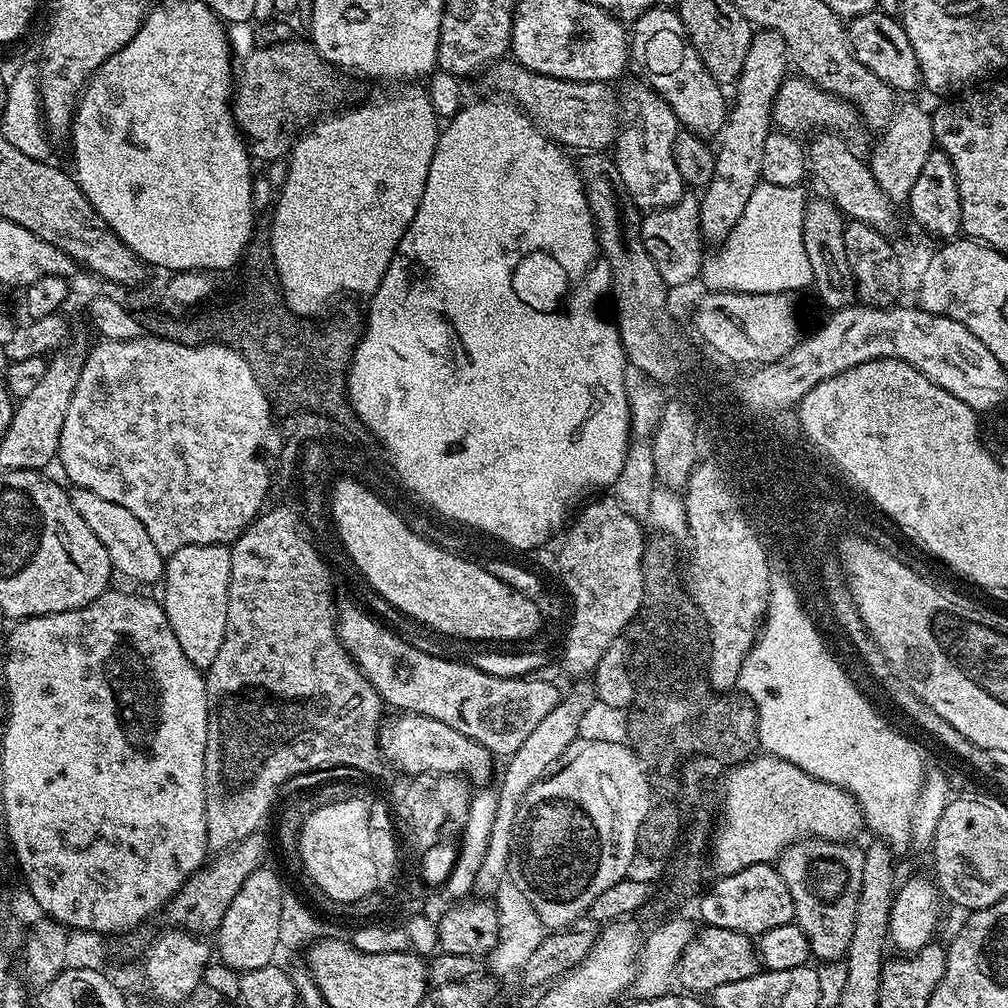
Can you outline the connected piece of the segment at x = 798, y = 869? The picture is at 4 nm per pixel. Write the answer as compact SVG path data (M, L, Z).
M800 840L780 855L778 867L790 898L794 898L794 920L810 942L817 961L843 961L854 934L854 910L862 890L864 848L839 840Z

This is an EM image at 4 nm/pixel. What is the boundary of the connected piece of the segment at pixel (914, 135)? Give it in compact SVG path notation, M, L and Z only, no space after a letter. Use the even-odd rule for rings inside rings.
M901 103L892 115L892 121L882 129L879 136L880 141L872 148L870 167L878 186L882 186L893 204L900 206L907 201L910 190L914 190L914 182L936 144L929 109L924 109L920 104Z

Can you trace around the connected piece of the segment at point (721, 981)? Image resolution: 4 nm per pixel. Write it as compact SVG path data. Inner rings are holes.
M704 926L697 931L695 938L686 946L676 968L675 979L681 984L683 991L688 994L711 994L718 986L726 986L726 982L742 982L742 978L750 978L761 971L762 965L754 947L753 937L742 934L738 930L722 930L718 926Z

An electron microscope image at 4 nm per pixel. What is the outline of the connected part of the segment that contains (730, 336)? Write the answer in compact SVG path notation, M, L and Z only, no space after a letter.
M709 291L700 300L694 312L708 340L721 351L737 359L738 366L769 364L794 350L802 339L800 324L796 321L796 304L788 292L774 294L746 294L745 292Z

